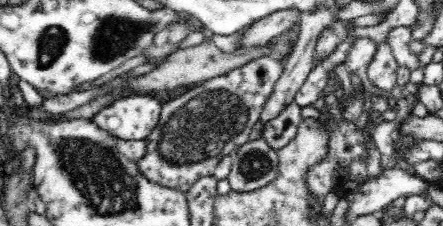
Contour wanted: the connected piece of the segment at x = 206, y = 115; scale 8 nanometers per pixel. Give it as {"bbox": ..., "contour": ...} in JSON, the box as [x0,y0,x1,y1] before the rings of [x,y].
{"bbox":[136,56,284,193],"contour":[[[271,56],[256,58],[162,104],[158,125],[146,138],[145,154],[136,162],[145,178],[187,193],[200,178],[213,176],[223,156],[250,141],[249,134],[260,120],[284,63]]]}

